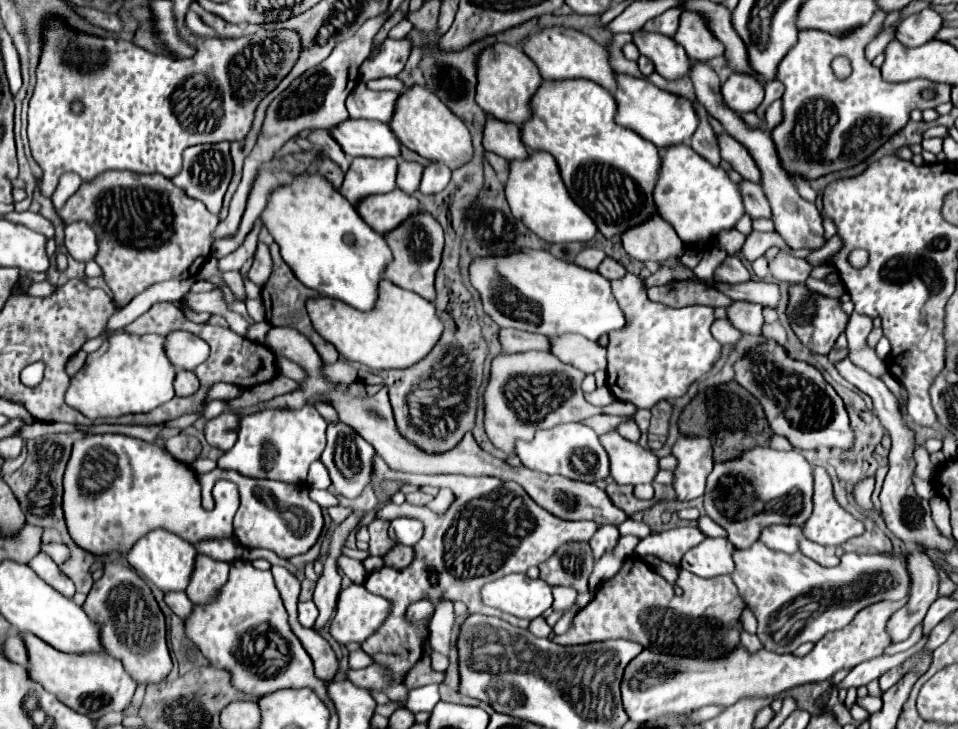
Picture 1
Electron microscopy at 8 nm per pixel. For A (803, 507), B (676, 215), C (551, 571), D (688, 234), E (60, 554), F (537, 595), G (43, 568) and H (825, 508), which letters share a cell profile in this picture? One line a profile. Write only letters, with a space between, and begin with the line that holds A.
A
B D
C
E
F
G
H

